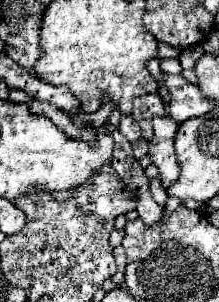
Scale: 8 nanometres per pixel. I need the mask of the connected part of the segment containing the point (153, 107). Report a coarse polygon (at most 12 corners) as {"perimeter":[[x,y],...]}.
{"perimeter":[[160,94],[134,100],[132,116],[146,140],[152,138],[152,118],[166,116]]}

